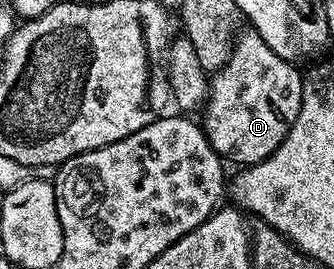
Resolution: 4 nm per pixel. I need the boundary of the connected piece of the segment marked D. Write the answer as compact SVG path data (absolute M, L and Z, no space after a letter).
M253 29L245 30L237 34L232 44L232 56L228 58L226 65L211 76L208 98L202 108L204 136L220 155L221 160L229 164L240 163L236 165L260 163L266 156L272 155L274 149L278 149L278 145L282 145L286 133L292 128L294 117L298 117L304 88L302 71L297 64L288 63L282 57L278 57Z

